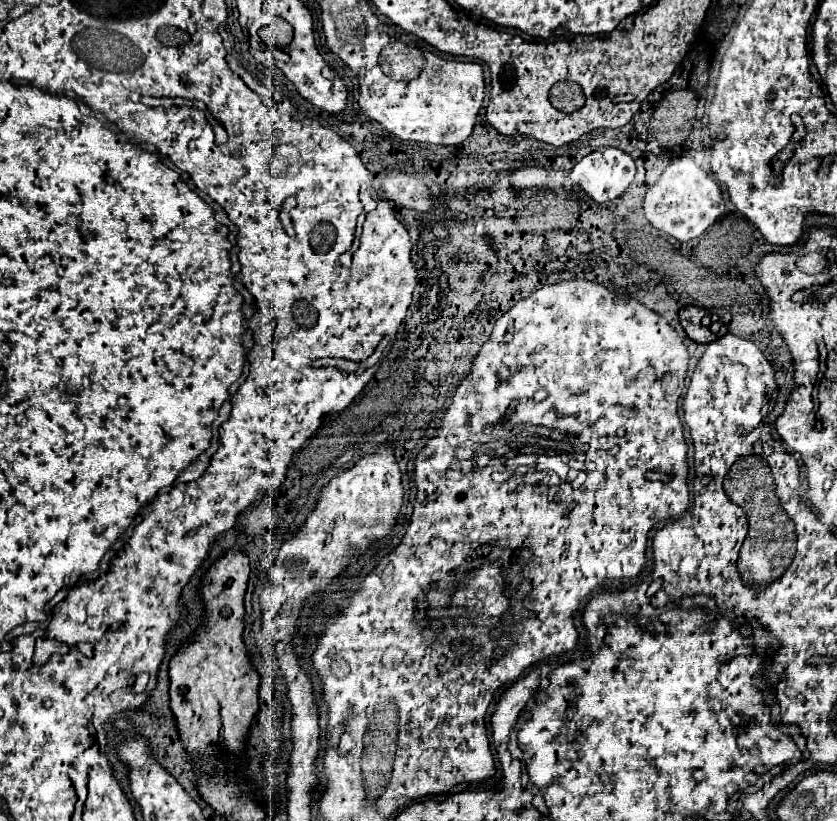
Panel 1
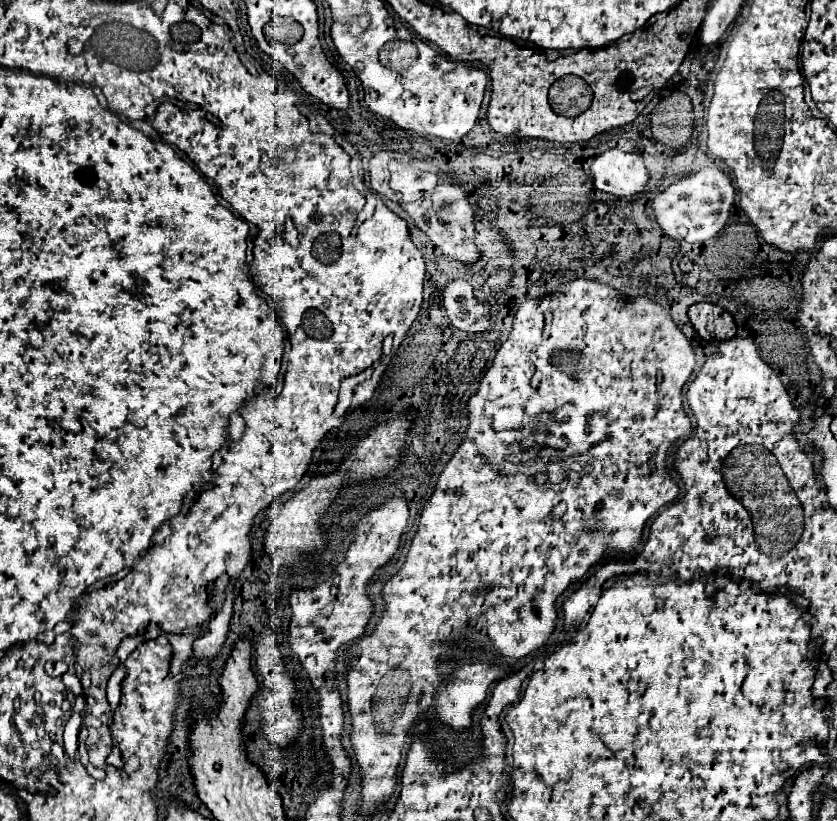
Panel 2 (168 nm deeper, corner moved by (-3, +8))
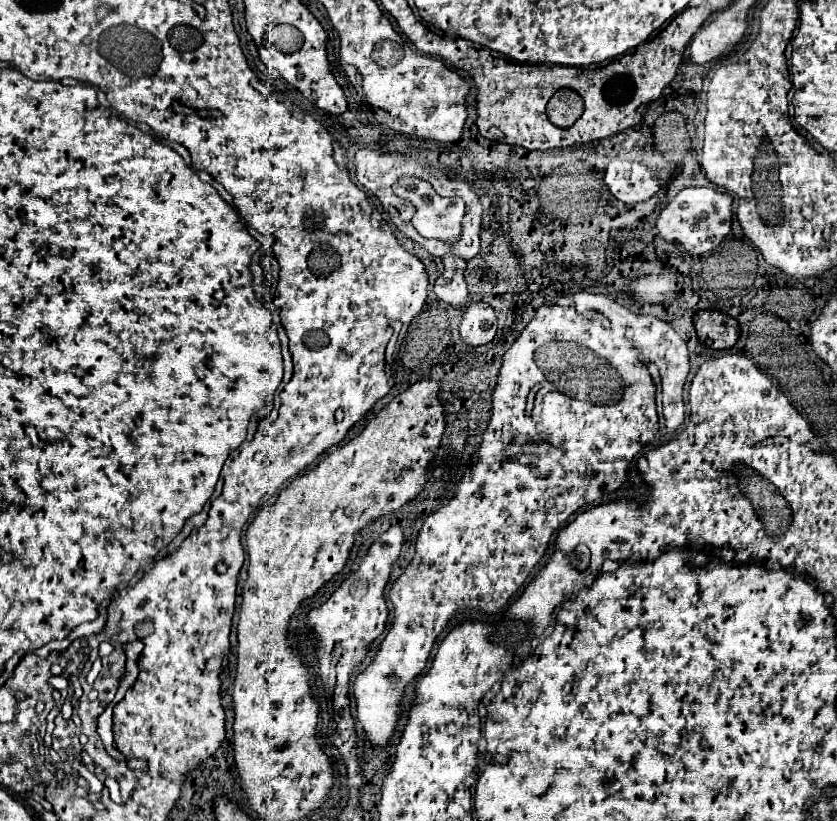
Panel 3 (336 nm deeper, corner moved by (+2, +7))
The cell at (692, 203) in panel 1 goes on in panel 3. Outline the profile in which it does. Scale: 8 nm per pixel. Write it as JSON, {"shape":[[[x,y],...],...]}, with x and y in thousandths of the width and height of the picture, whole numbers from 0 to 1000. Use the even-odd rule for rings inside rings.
{"shape":[[[818,228],[790,255],[785,281],[795,294],[806,296],[816,306],[830,311],[852,306],[873,281],[873,247],[876,240],[869,233],[849,228]]]}

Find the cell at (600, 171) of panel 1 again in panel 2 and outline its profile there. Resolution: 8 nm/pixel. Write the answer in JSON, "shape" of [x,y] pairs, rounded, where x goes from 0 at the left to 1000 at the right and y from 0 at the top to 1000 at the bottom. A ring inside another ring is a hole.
{"shape":[[[731,180],[707,197],[710,224],[714,231],[736,239],[757,239],[769,234],[774,224],[774,207],[767,190]]]}

